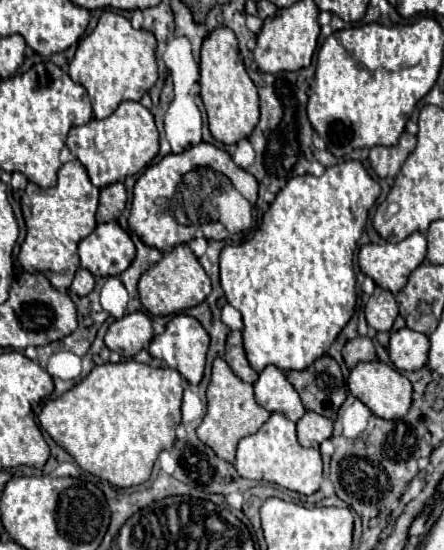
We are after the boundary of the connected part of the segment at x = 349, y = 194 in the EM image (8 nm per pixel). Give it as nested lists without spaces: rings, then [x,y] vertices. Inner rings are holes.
[[[357,160],[325,168],[323,176],[291,178],[263,214],[255,236],[239,246],[225,246],[219,258],[221,288],[227,302],[243,316],[243,344],[249,364],[261,372],[273,364],[281,370],[305,370],[321,358],[355,312],[357,290],[353,250],[381,188]]]

